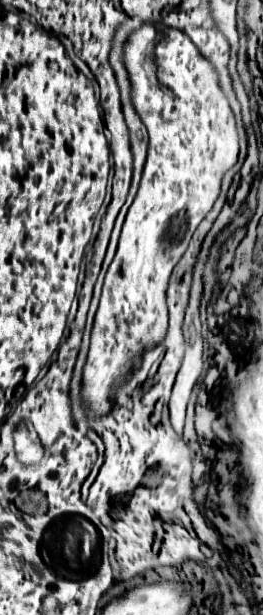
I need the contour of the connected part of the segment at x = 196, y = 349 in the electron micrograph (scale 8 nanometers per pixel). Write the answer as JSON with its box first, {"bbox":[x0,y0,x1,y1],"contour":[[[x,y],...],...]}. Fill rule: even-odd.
{"bbox":[169,307,203,427],"contour":[[[187,307],[183,333],[185,333],[185,357],[183,357],[183,365],[177,373],[177,381],[173,385],[173,395],[169,401],[171,423],[175,427],[183,427],[189,395],[203,371],[203,337],[201,337],[199,307]]]}

